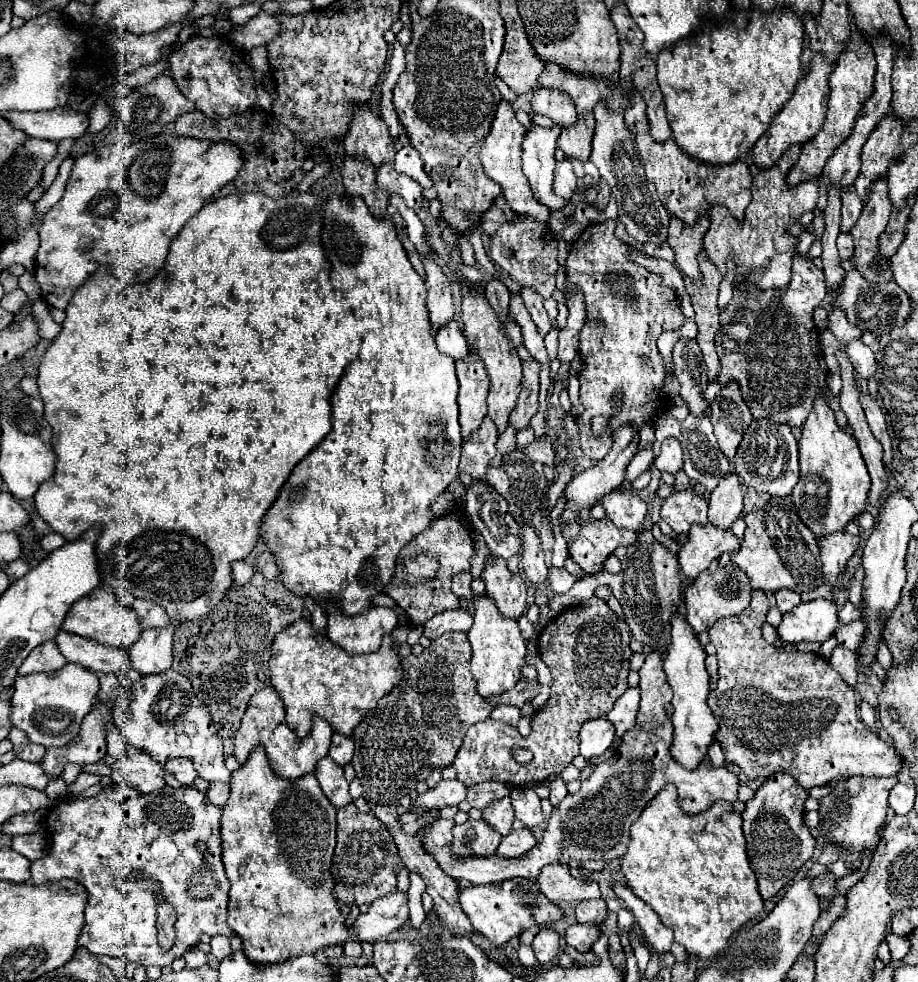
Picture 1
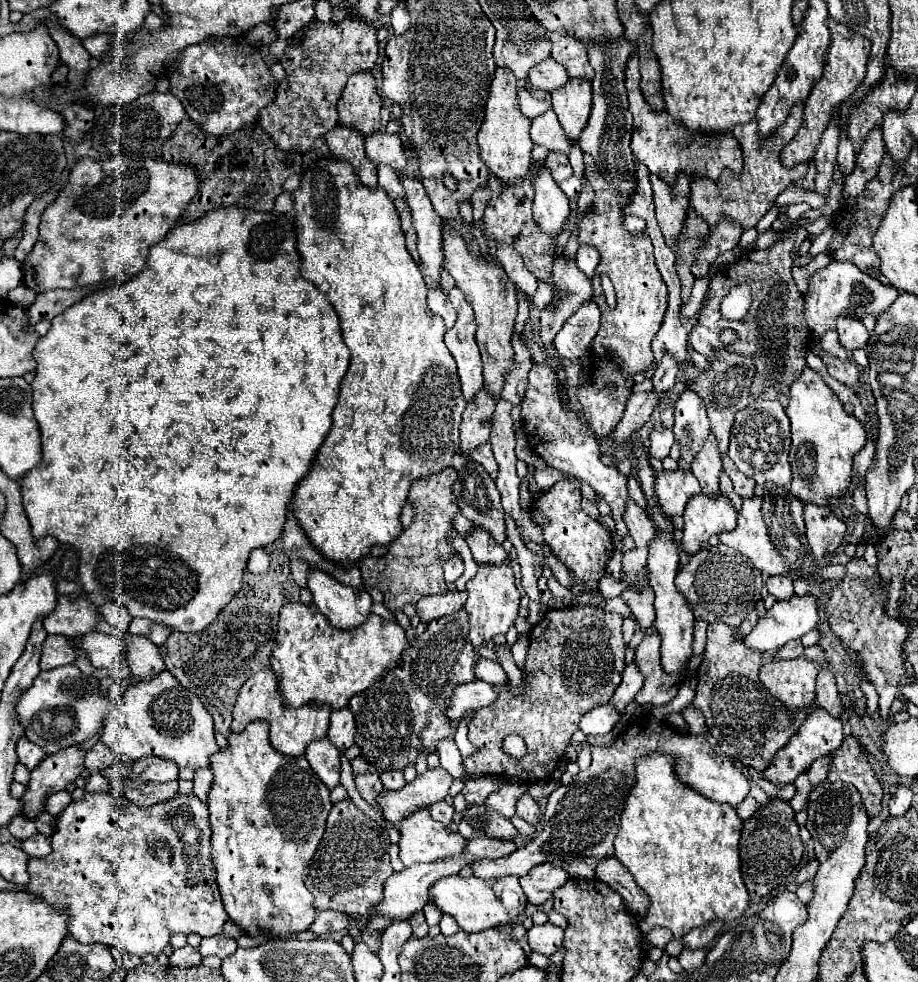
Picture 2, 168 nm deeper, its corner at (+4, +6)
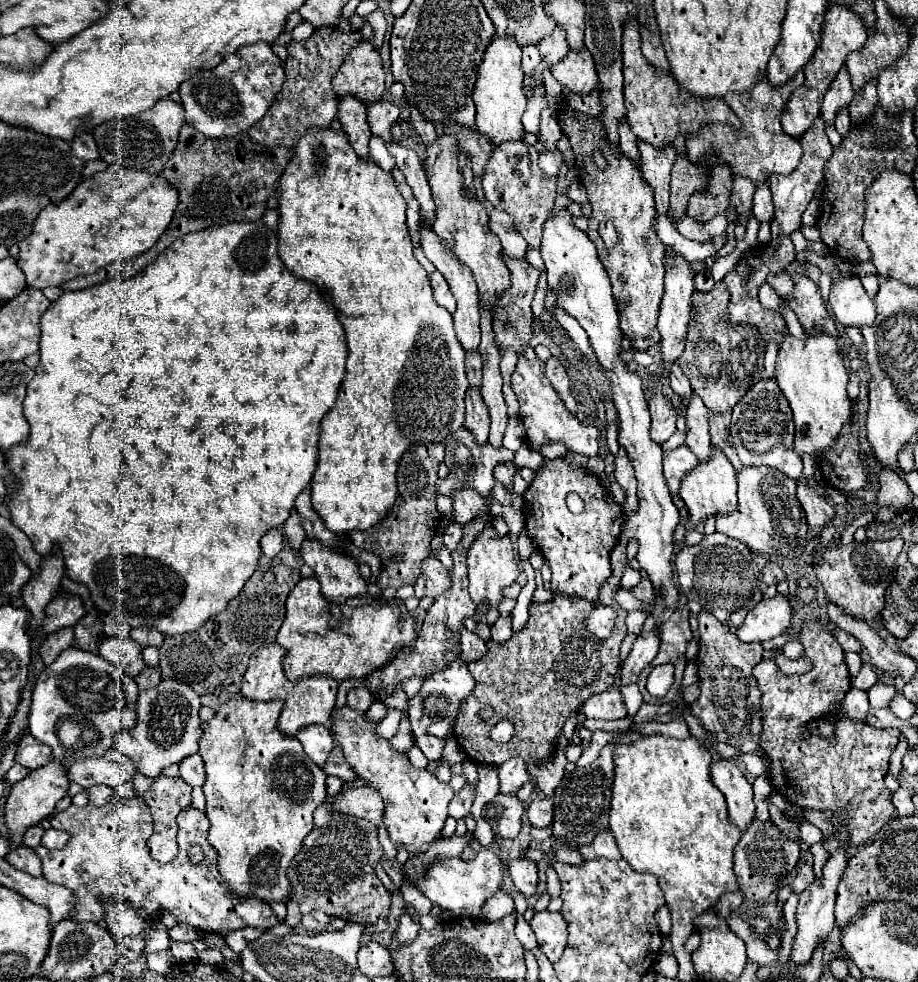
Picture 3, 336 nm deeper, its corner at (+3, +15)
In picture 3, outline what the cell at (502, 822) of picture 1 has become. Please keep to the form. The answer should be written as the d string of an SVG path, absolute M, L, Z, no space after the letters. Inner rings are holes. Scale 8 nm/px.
M509 758L505 764L499 766L499 782L501 792L515 796L515 792L529 780L527 766L523 758Z

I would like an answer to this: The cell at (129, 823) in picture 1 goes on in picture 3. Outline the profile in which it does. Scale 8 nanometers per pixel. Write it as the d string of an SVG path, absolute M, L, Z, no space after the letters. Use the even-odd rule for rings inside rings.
M139 796L131 800L113 798L101 808L69 806L51 818L51 826L69 832L71 840L60 850L39 846L35 852L43 862L43 878L73 890L77 900L71 920L101 922L105 918L101 898L113 896L117 900L125 900L133 910L143 910L149 918L157 918L161 910L167 910L177 918L177 922L187 922L209 934L225 934L245 926L267 930L279 924L277 914L263 900L243 904L241 896L229 892L229 886L221 880L217 870L217 852L207 842L209 820L205 812L193 806L179 814L179 854L167 864L155 862L149 854L147 840L153 834L153 818L145 800ZM191 844L199 844L205 852L205 860L197 866L187 858L187 848Z

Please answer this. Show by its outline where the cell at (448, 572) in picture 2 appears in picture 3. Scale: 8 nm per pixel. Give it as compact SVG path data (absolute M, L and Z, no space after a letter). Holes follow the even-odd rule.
M449 520L447 528L443 530L443 544L449 548L449 552L453 552L461 540L461 526L455 524L455 520Z

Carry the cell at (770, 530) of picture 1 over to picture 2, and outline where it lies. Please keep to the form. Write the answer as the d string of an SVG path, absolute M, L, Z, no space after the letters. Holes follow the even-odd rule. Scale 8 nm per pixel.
M774 483L770 485L770 491L764 485L758 485L754 499L744 499L738 515L738 527L730 533L720 533L720 541L746 555L754 567L766 575L808 579L816 567L812 547L808 545L804 531L804 503L786 487Z

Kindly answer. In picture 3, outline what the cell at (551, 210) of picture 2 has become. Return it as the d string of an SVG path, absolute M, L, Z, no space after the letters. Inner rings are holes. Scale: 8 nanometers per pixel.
M567 208L557 210L553 220L545 222L541 256L547 268L547 282L557 292L557 304L565 312L569 312L587 332L591 348L597 356L597 362L607 376L613 404L619 416L619 444L629 452L629 458L635 466L635 476L639 482L639 490L637 490L639 510L627 516L627 522L621 534L637 538L639 542L637 560L641 568L649 574L651 582L659 588L665 600L665 606L673 608L677 604L677 588L673 584L673 570L671 570L671 556L673 556L671 536L679 522L679 512L671 502L671 494L661 472L663 450L659 444L655 444L649 438L649 408L645 402L641 378L635 372L629 372L625 360L621 358L623 334L619 330L619 314L617 314L615 298L611 294L609 276L605 274L605 268L597 258L595 244L587 238L585 232L579 232L573 228L571 214L567 212Z

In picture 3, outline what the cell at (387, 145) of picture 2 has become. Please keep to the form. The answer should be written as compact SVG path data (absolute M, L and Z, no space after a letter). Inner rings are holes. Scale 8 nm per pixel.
M377 100L377 104L369 104L367 118L371 132L375 136L381 136L385 142L391 140L391 126L399 118L399 106L389 100Z

